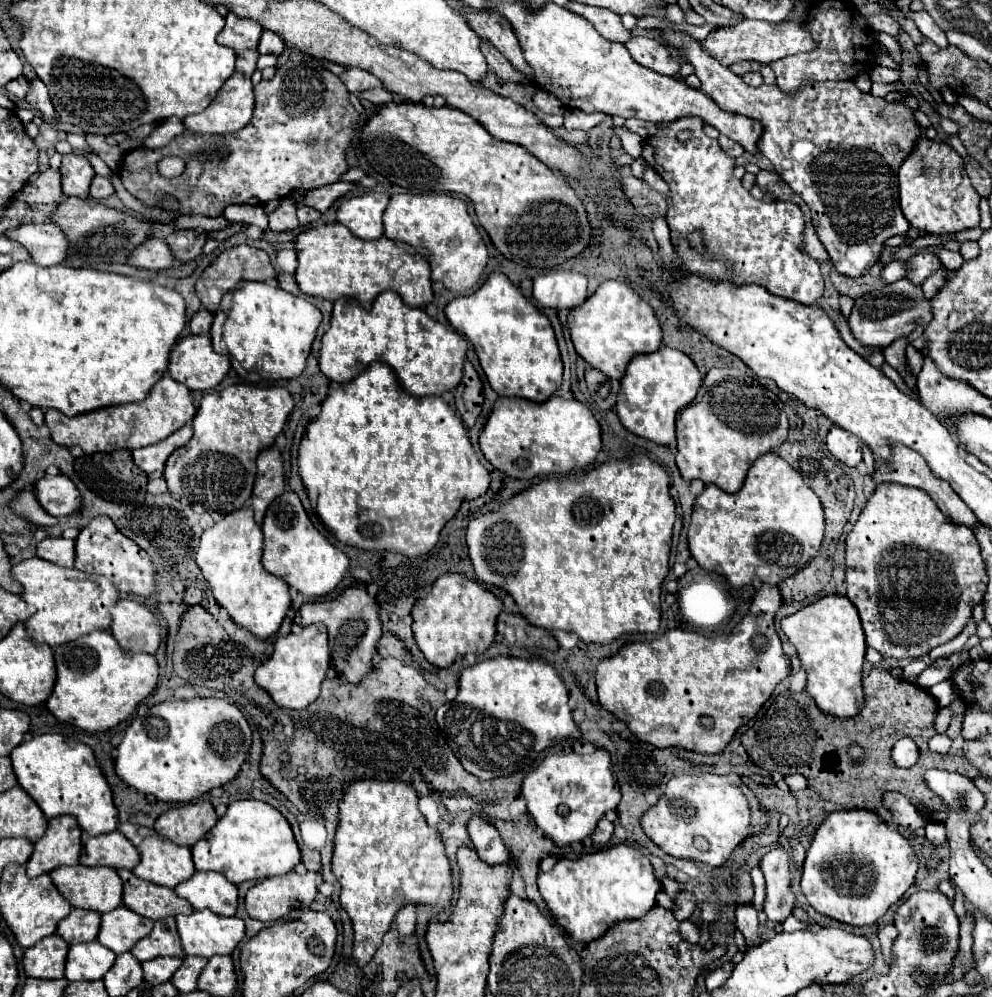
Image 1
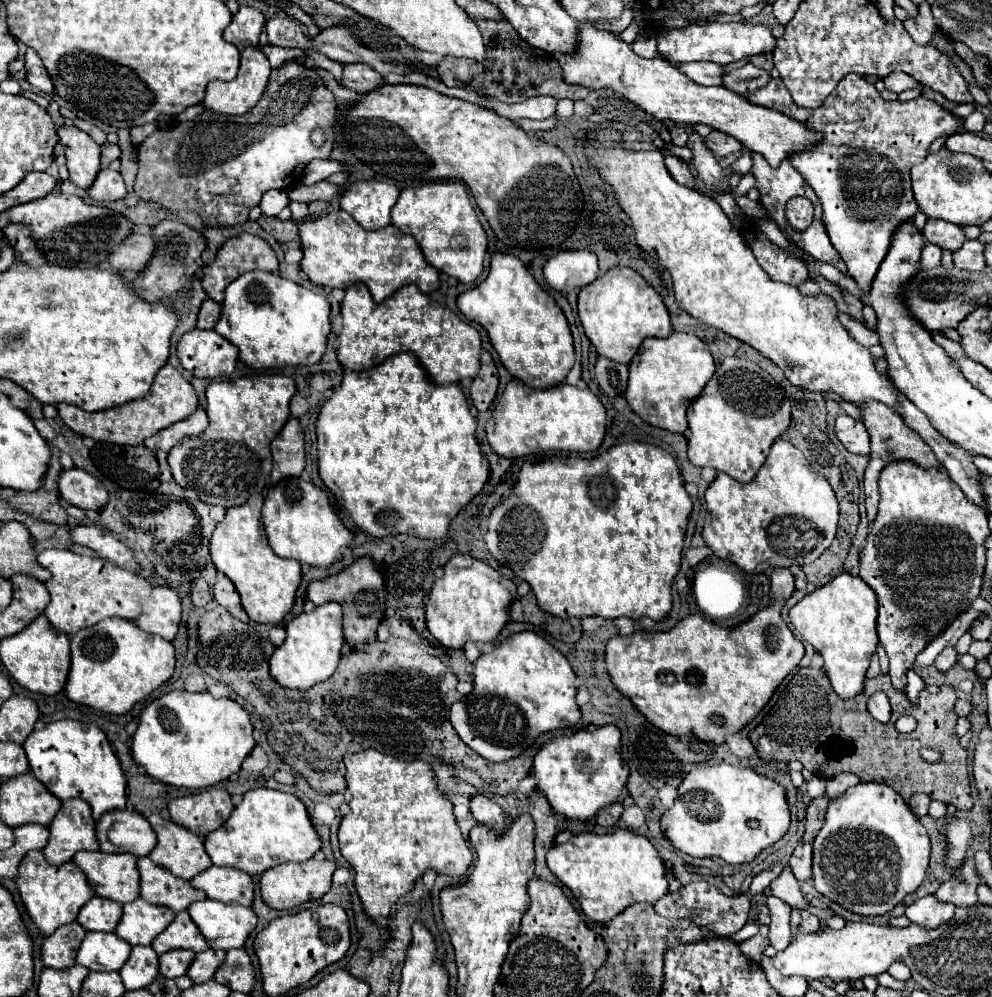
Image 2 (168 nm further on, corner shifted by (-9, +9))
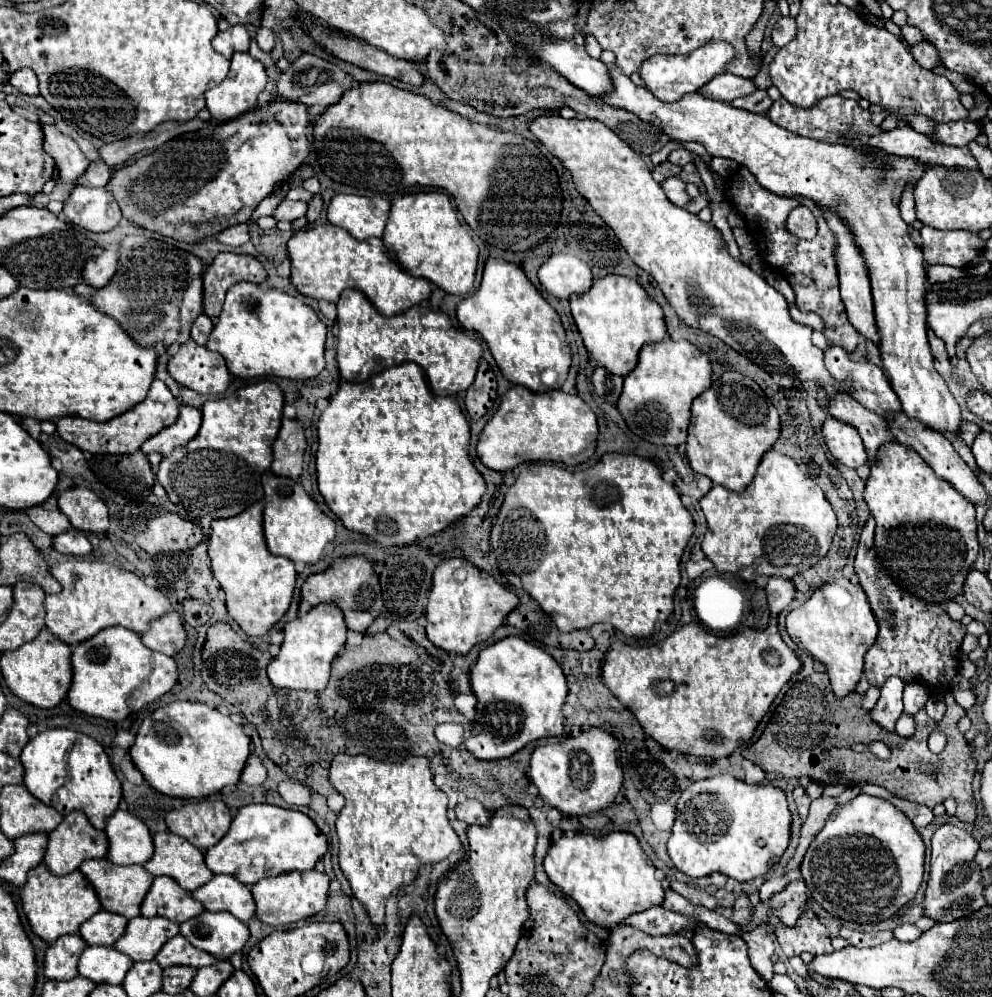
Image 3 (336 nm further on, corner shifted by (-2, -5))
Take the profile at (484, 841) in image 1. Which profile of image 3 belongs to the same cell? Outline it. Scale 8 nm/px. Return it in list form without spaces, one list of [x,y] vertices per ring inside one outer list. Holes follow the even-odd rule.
[[[461,800],[455,806],[455,814],[459,820],[467,822],[467,824],[487,824],[489,822],[489,812],[483,808],[483,804],[479,800]]]

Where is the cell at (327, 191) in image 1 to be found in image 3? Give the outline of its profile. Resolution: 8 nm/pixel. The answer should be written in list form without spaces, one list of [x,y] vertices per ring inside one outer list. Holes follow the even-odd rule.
[[[281,200],[279,206],[275,208],[273,212],[273,218],[279,222],[279,220],[287,220],[287,222],[293,222],[295,218],[301,218],[305,216],[307,212],[307,202],[293,202],[293,200]]]

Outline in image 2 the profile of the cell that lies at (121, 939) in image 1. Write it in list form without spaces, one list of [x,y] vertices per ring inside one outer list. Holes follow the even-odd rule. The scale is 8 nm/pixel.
[[[136,898],[134,902],[124,904],[124,912],[116,926],[116,934],[132,946],[148,946],[172,920],[174,912],[170,908],[154,906],[142,898]]]

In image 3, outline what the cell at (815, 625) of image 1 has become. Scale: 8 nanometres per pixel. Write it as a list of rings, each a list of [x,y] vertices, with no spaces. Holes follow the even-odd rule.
[[[837,578],[837,580],[817,588],[805,604],[793,608],[787,614],[787,632],[799,648],[807,650],[815,660],[819,660],[827,666],[827,674],[831,678],[831,688],[841,698],[855,690],[855,686],[863,674],[863,658],[865,658],[865,652],[873,646],[873,642],[877,638],[877,622],[873,618],[873,612],[869,608],[863,588],[859,584],[851,584],[847,578]]]

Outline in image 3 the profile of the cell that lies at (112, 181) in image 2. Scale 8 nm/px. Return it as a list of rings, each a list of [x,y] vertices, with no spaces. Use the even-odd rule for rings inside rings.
[[[75,186],[65,200],[61,218],[89,232],[109,232],[121,222],[121,210],[105,188]]]

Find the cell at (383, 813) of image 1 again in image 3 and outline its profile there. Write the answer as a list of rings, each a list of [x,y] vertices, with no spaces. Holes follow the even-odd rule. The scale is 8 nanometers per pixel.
[[[337,754],[329,768],[329,782],[345,796],[345,806],[337,816],[339,864],[347,876],[355,898],[367,908],[375,926],[383,924],[385,900],[389,894],[417,878],[423,864],[437,864],[461,850],[457,832],[447,820],[447,794],[433,784],[429,758],[407,758],[403,762],[379,762],[365,754]]]

